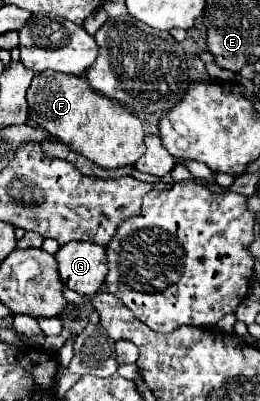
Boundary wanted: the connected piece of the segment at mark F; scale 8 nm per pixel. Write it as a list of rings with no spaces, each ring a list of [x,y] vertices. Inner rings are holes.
[[[52,70],[36,74],[28,88],[30,118],[48,128],[70,150],[86,156],[100,168],[132,166],[144,154],[144,128],[136,114],[114,102],[96,90],[92,90],[86,78],[72,78],[70,74],[56,74]]]

